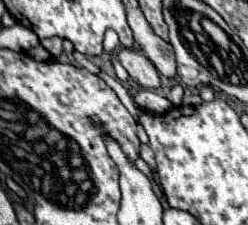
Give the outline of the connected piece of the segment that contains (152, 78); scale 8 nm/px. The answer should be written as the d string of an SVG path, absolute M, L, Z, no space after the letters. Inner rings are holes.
M121 47L117 53L117 59L121 61L121 65L127 69L129 77L143 89L159 89L161 87L161 79L159 73L155 71L155 65L141 53L133 51L133 49L125 49Z

